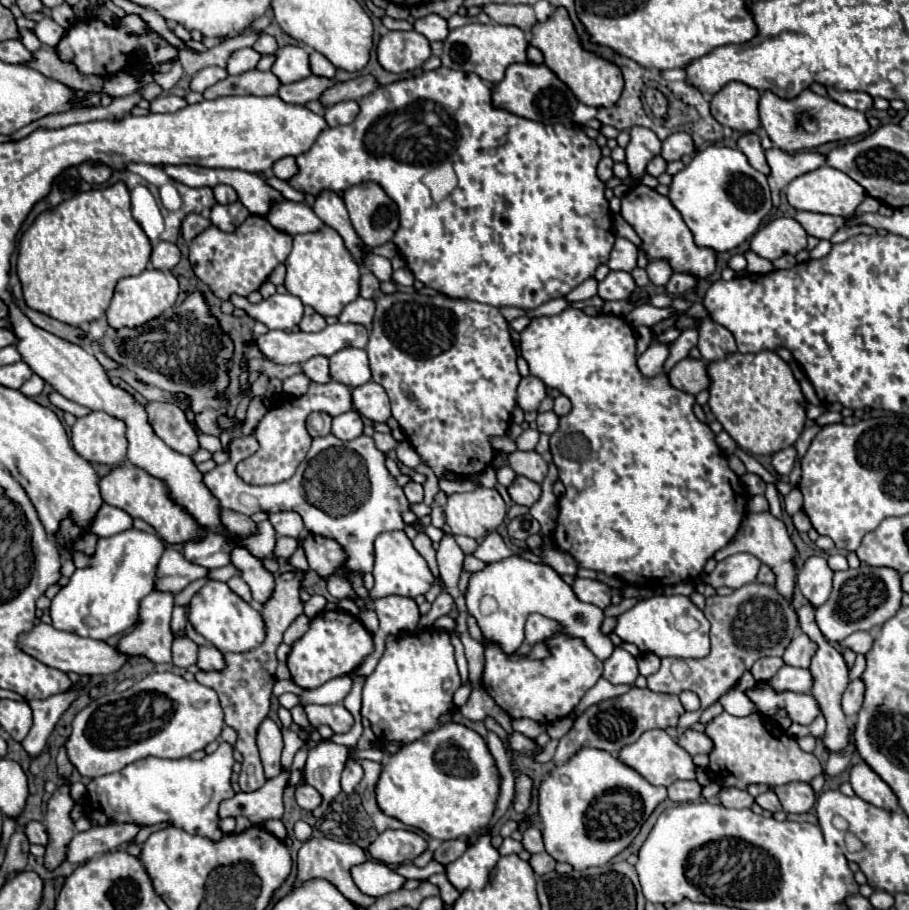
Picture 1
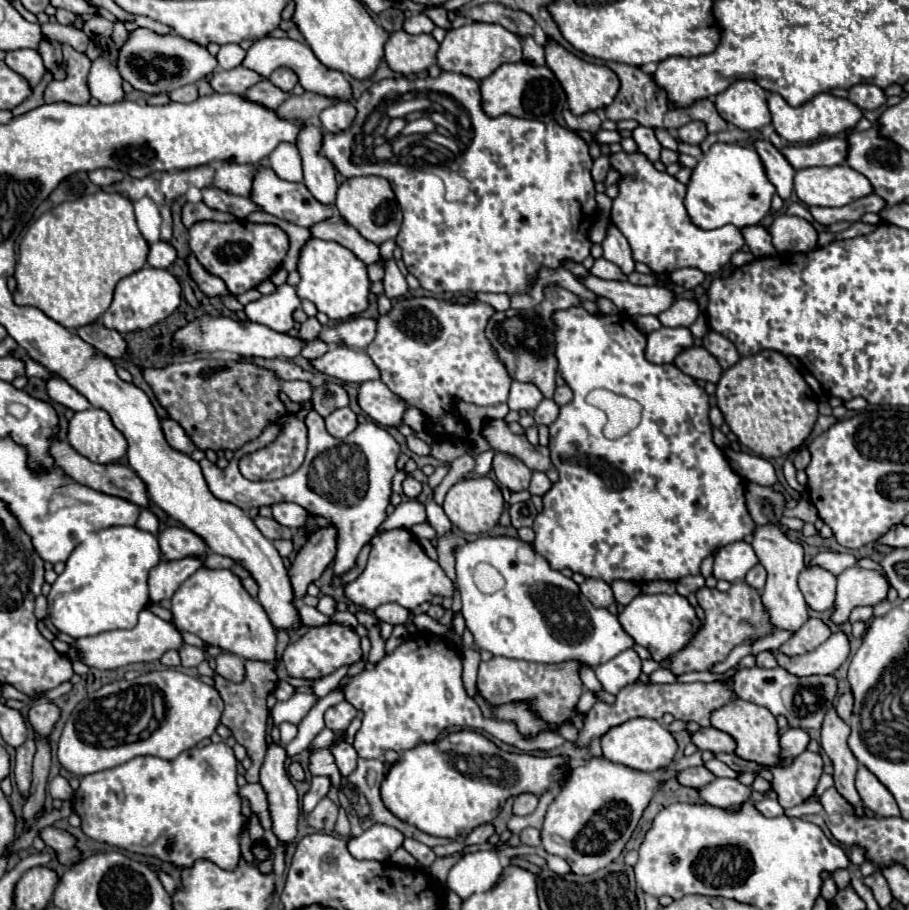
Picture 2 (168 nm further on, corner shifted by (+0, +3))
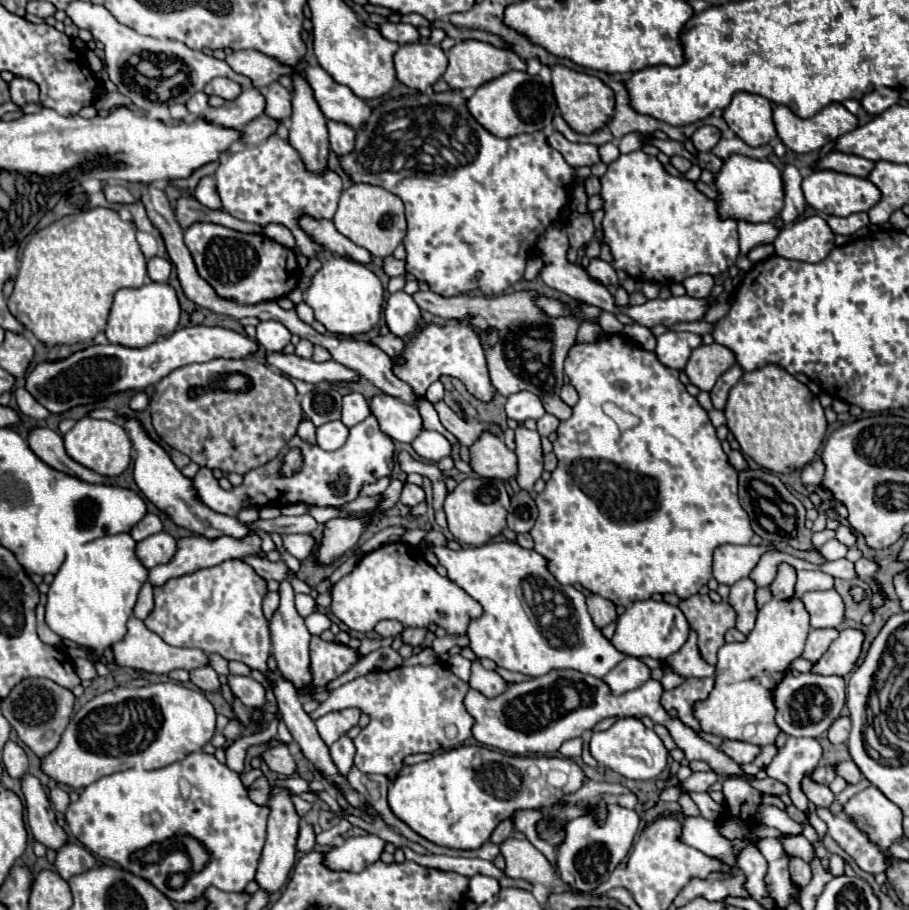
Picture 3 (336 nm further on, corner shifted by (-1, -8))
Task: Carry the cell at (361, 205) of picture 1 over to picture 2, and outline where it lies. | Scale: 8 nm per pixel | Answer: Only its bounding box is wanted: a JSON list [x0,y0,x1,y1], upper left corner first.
[335,177,403,245]

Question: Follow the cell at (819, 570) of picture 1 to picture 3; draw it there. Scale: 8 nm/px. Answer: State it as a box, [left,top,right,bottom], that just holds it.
[802,588,844,628]

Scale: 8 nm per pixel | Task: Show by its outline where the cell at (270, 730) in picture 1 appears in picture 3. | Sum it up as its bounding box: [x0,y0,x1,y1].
[256,786,300,892]

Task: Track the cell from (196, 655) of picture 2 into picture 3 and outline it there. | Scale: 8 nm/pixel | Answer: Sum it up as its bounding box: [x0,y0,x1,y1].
[190,666,220,692]

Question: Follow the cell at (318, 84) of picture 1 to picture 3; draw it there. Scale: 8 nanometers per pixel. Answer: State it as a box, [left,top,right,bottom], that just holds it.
[206,86,266,128]

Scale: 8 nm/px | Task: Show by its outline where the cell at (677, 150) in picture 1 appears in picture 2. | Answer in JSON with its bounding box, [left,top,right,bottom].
[677,121,707,145]

